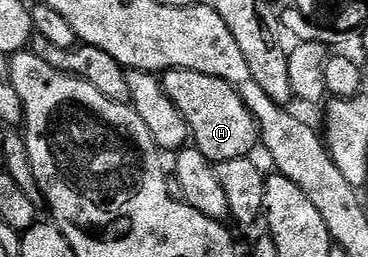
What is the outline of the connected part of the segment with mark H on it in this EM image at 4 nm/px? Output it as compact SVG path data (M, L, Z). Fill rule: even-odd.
M168 68L162 73L161 85L169 102L173 104L181 114L181 118L187 123L187 131L193 141L193 147L201 150L205 158L218 166L230 160L241 160L252 155L251 151L261 144L259 135L259 123L253 118L253 114L241 98L239 91L229 82L225 82L216 76L201 74L197 70L188 68Z

